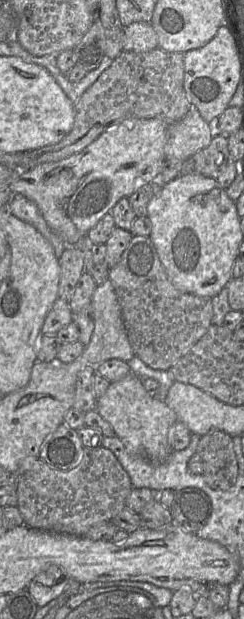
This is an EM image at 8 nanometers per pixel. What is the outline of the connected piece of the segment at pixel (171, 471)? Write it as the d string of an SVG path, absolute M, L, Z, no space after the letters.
M191 433L189 445L184 450L173 450L166 461L160 464L151 463L151 461L149 461L143 455L130 454L126 450L123 442L116 436L104 436L101 446L107 448L115 455L124 470L129 475L132 488L149 488L158 494L165 489L178 491L183 488L194 487L203 490L205 493L207 493L207 488L209 488L209 490L216 493L216 490L213 490L207 484L202 474L194 474L188 468L188 462L190 458L196 453L201 436L202 435L196 433Z

